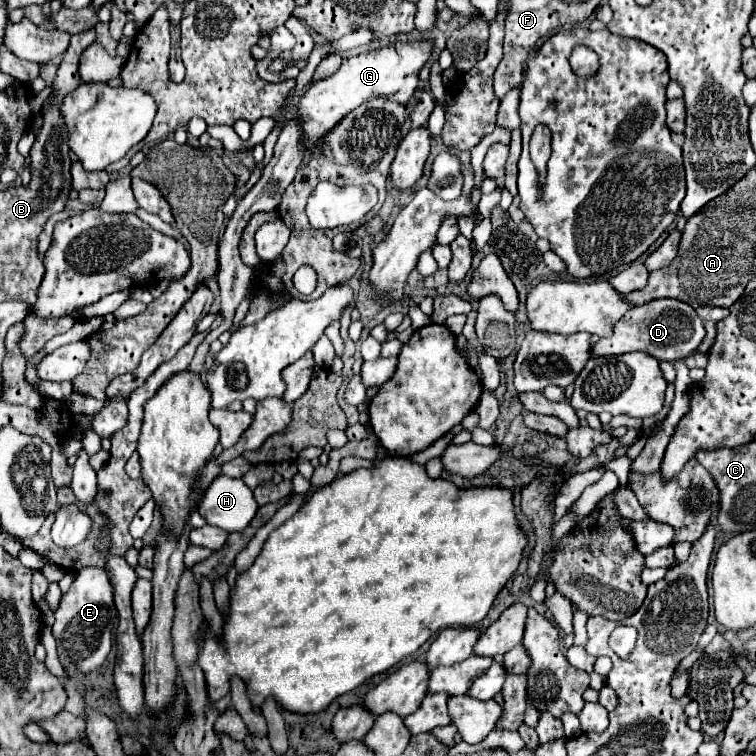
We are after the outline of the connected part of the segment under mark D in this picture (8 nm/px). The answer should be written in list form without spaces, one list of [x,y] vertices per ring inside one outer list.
[[[659,299],[629,309],[613,327],[613,335],[607,339],[599,339],[589,353],[591,357],[601,357],[601,355],[623,355],[643,351],[655,357],[657,361],[675,361],[691,355],[699,347],[703,337],[705,337],[703,321],[697,317],[691,305],[677,299]]]

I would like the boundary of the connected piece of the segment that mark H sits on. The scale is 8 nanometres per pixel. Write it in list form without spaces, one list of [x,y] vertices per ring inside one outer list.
[[[219,475],[201,497],[197,511],[209,525],[231,533],[249,525],[257,513],[257,503],[243,479]]]

